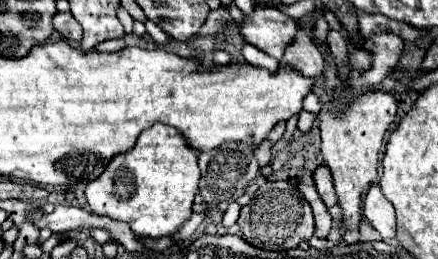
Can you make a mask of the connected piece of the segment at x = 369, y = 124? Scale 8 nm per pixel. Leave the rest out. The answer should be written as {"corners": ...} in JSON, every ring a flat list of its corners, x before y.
{"corners":[[368,91,350,103,348,111,334,113,334,103,322,103,320,131,322,131,322,155,334,175,338,205,342,209,340,233,344,243,358,243,358,225,362,221,362,195,376,179,378,153,386,131,396,119,396,99,384,91]]}

